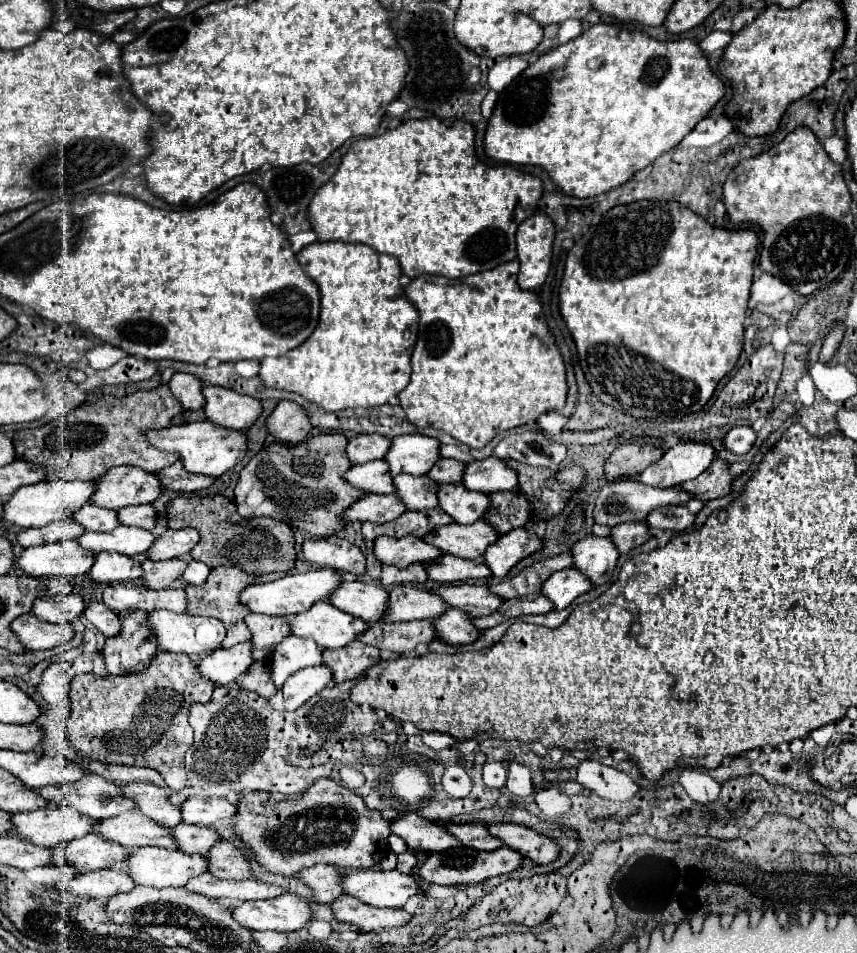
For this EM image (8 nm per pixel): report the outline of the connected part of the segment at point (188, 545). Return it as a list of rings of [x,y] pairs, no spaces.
[[[194,528],[184,530],[166,530],[160,538],[156,538],[154,548],[148,548],[148,560],[168,560],[188,554],[198,542],[198,532]]]

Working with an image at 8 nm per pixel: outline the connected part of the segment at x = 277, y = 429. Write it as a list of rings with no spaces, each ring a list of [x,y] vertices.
[[[282,400],[266,418],[266,430],[276,442],[296,444],[310,434],[312,426],[308,422],[308,414],[298,404]]]

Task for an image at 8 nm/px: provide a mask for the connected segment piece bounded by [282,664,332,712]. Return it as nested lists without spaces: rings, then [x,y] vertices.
[[[324,664],[312,666],[312,668],[302,668],[292,678],[288,678],[282,686],[282,694],[288,700],[288,712],[294,712],[306,700],[316,696],[324,686],[330,684],[330,678],[332,678],[332,672]]]

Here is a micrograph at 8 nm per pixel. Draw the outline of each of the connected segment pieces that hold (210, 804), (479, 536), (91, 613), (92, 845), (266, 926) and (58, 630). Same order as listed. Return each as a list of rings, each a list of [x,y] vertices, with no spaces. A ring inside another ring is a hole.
[[[186,798],[180,804],[180,814],[186,824],[214,826],[218,820],[232,818],[234,812],[234,804],[226,798]]]
[[[476,520],[468,526],[460,526],[456,522],[440,526],[424,536],[424,542],[440,548],[446,554],[476,560],[492,542],[496,542],[496,538],[498,534],[490,524],[486,524],[484,520]]]
[[[90,602],[84,610],[84,616],[104,634],[104,636],[116,636],[120,632],[120,618],[102,602]]]
[[[82,836],[70,840],[66,844],[52,848],[52,864],[54,866],[72,866],[78,872],[92,872],[92,870],[124,870],[124,858],[128,850],[122,846],[98,838],[98,836]]]
[[[294,894],[260,902],[242,902],[232,908],[232,918],[240,926],[260,932],[294,932],[300,930],[310,916],[308,902]]]
[[[32,614],[18,616],[10,624],[12,632],[16,632],[16,638],[20,644],[24,644],[24,650],[48,650],[62,642],[68,642],[72,638],[72,626],[70,624],[46,624],[36,620]]]

